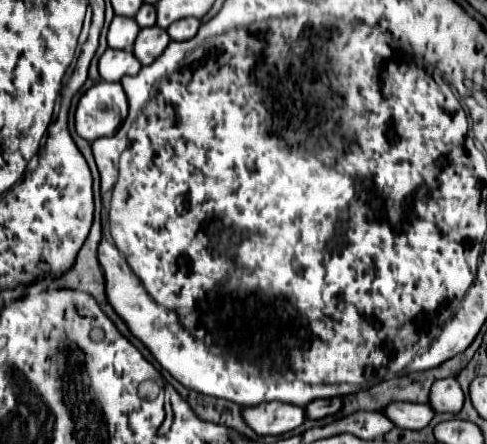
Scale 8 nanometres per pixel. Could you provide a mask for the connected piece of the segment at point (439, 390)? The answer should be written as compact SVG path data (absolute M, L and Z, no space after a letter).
M444 378L434 382L430 390L430 408L438 414L448 412L448 414L458 414L464 406L464 392L458 384L456 378Z

